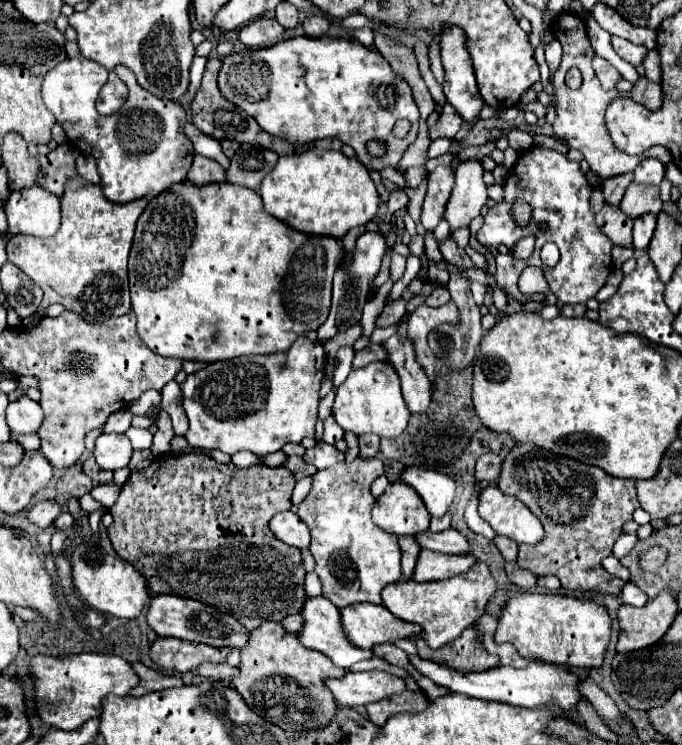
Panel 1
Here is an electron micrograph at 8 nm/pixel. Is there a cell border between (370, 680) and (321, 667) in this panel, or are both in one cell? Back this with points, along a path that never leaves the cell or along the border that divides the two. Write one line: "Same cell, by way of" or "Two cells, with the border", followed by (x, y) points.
Two cells, with the border (336, 704), (335, 698), (331, 691), (327, 689), (324, 680), (328, 678), (341, 678), (343, 675), (346, 675), (347, 671)

